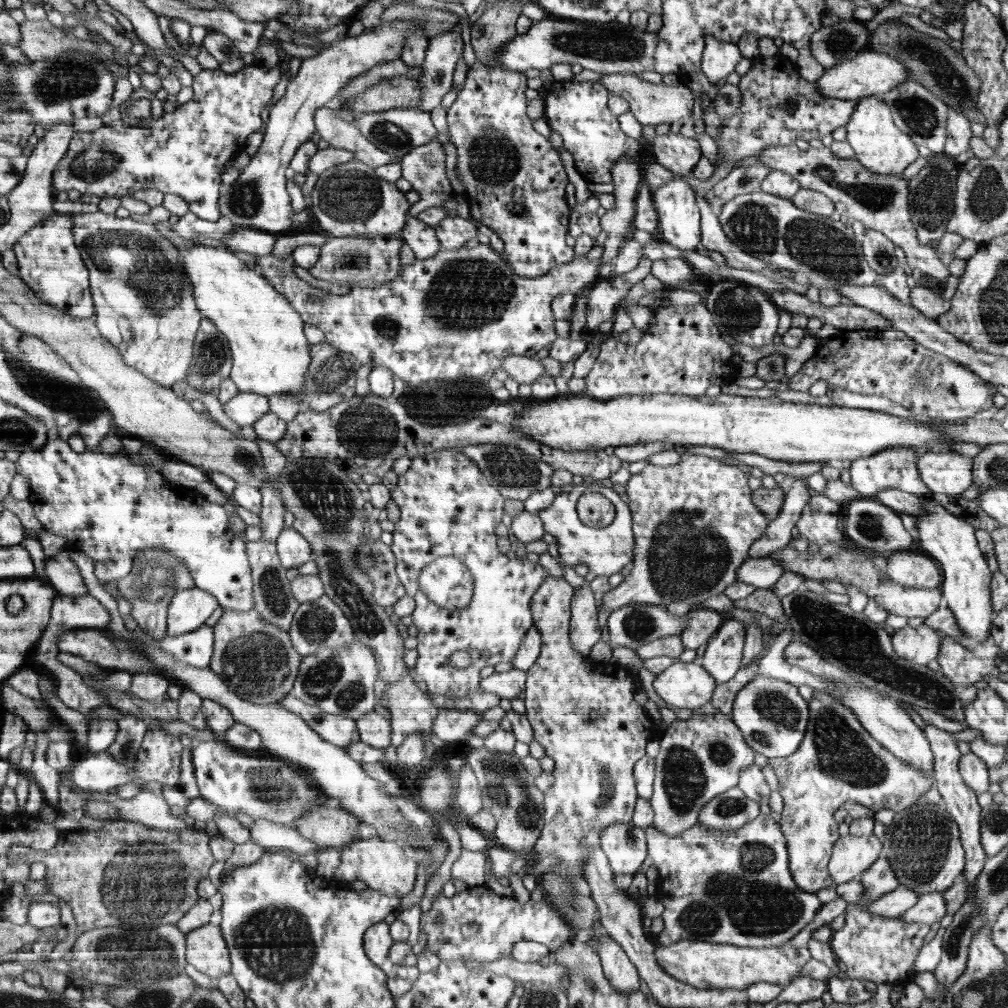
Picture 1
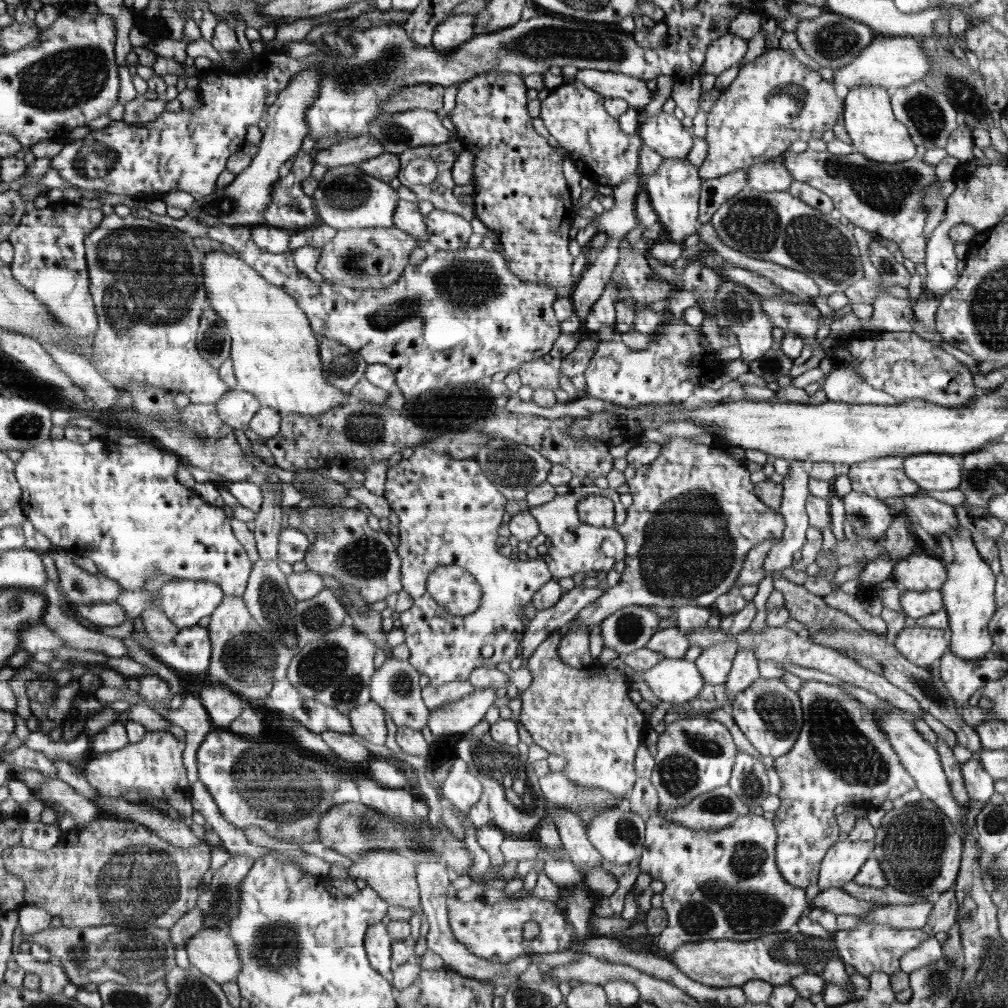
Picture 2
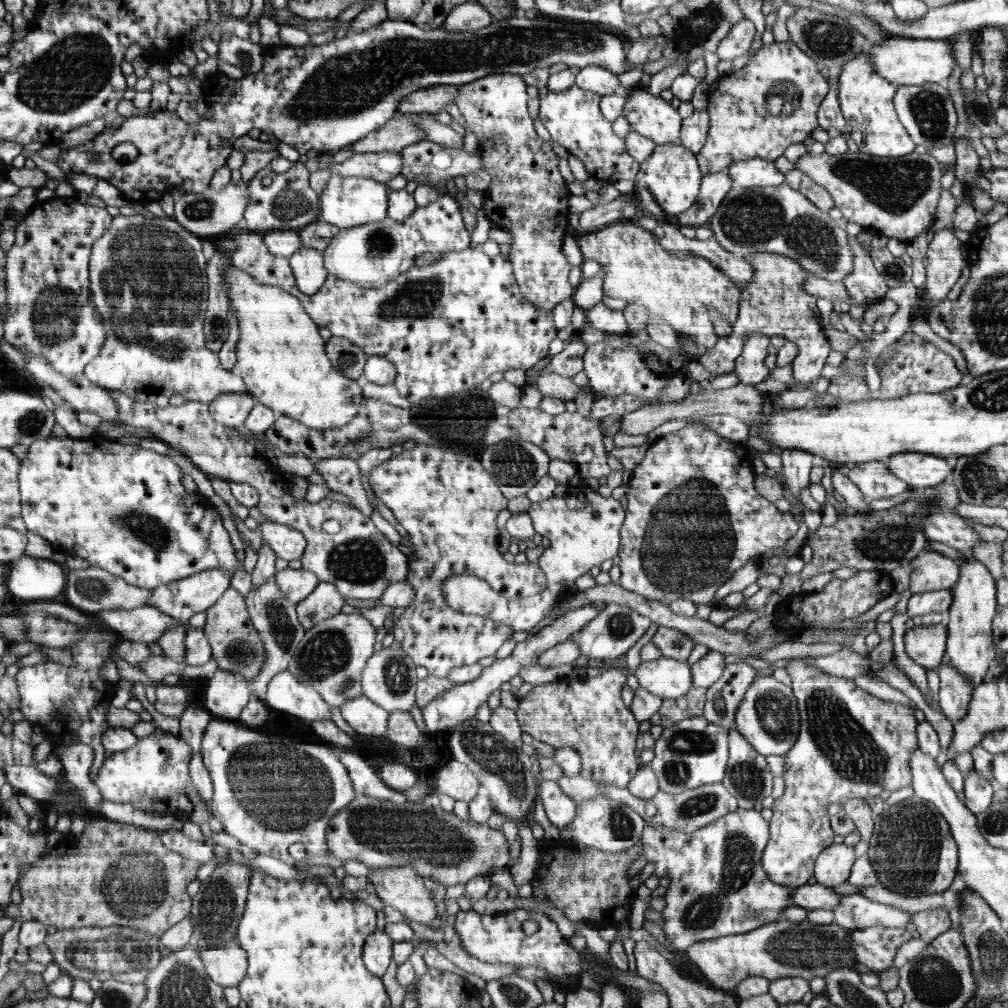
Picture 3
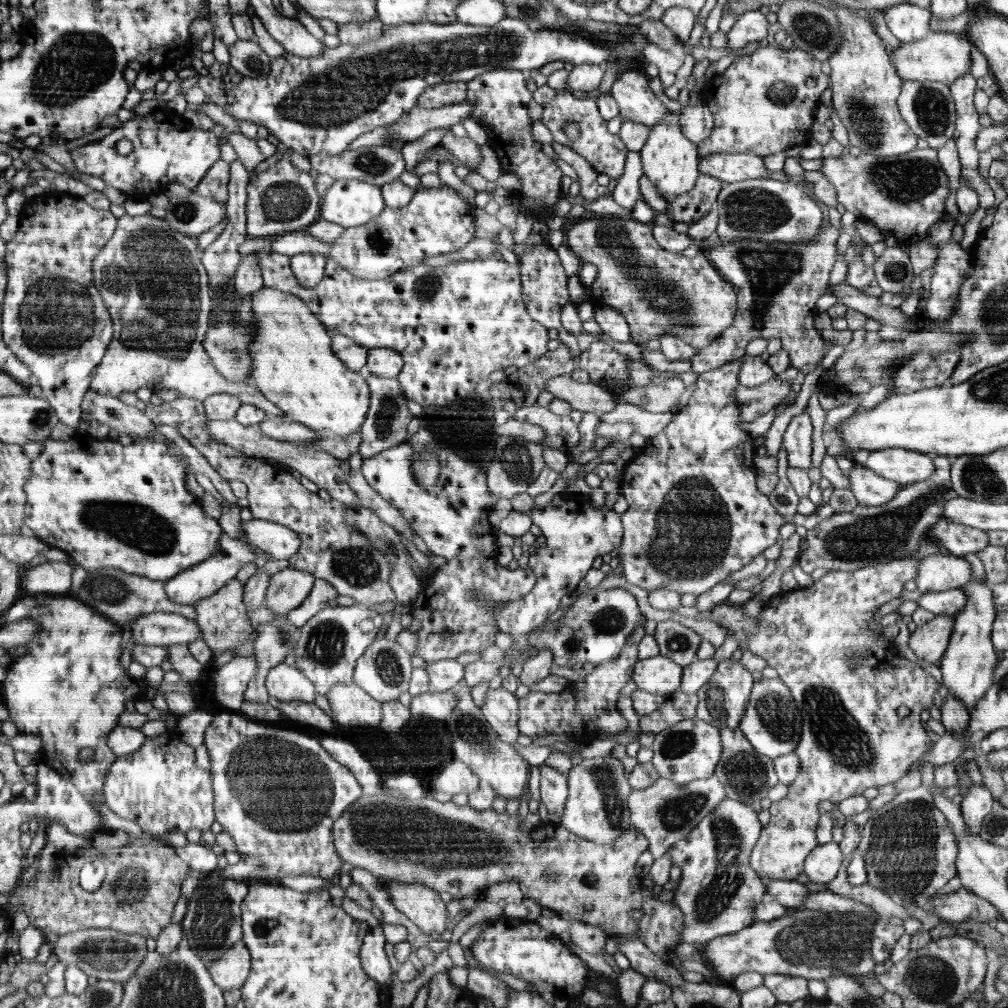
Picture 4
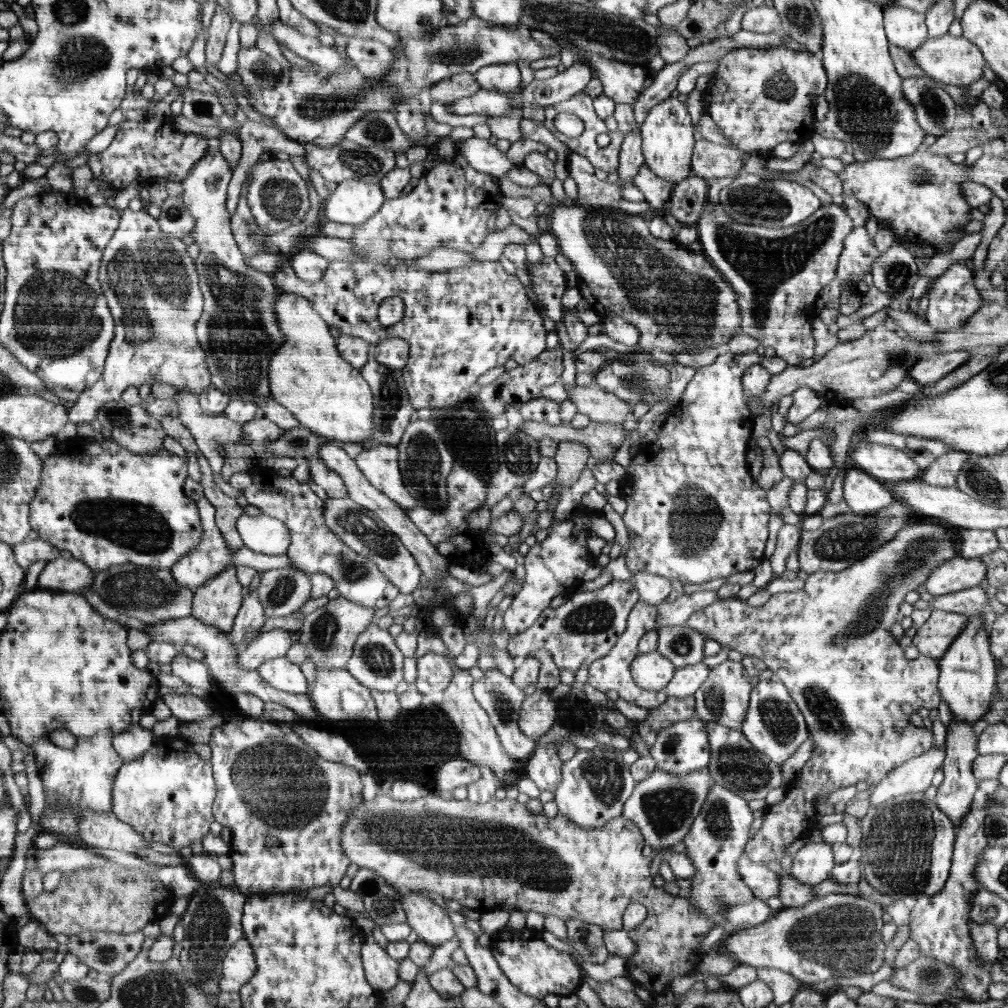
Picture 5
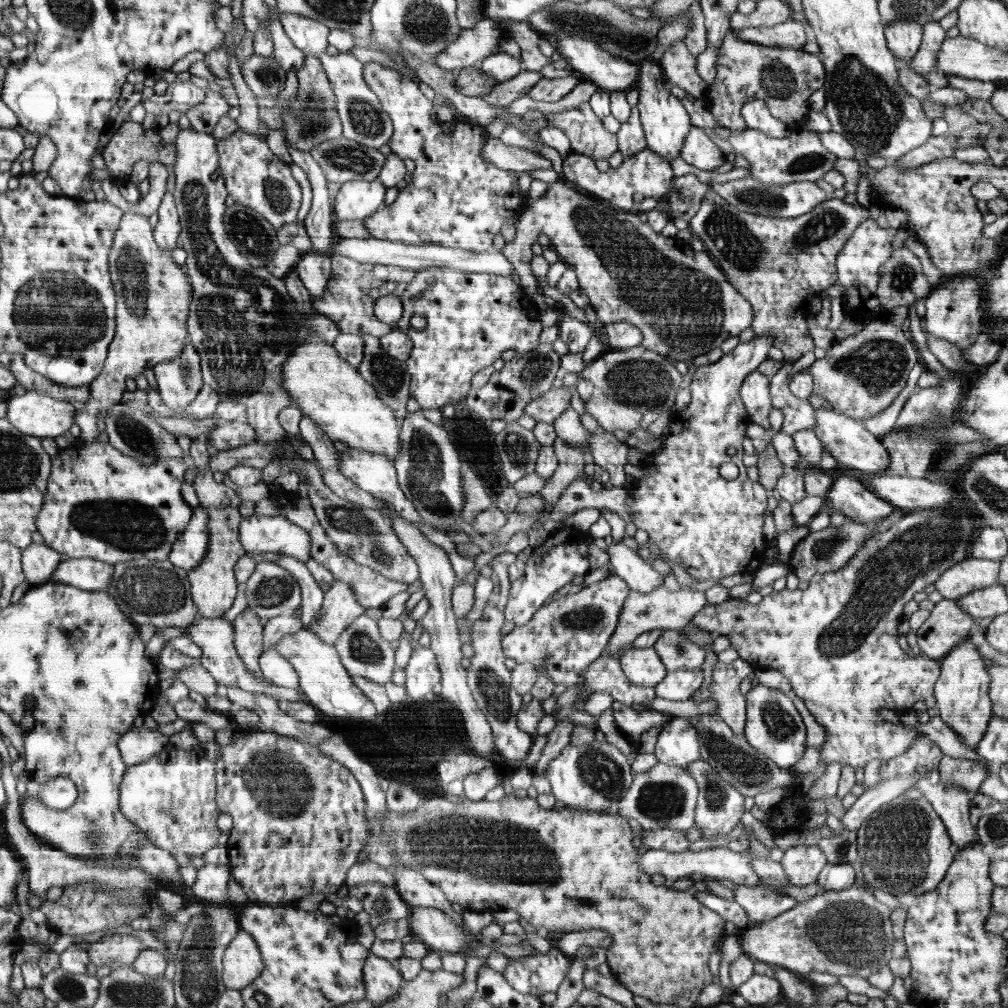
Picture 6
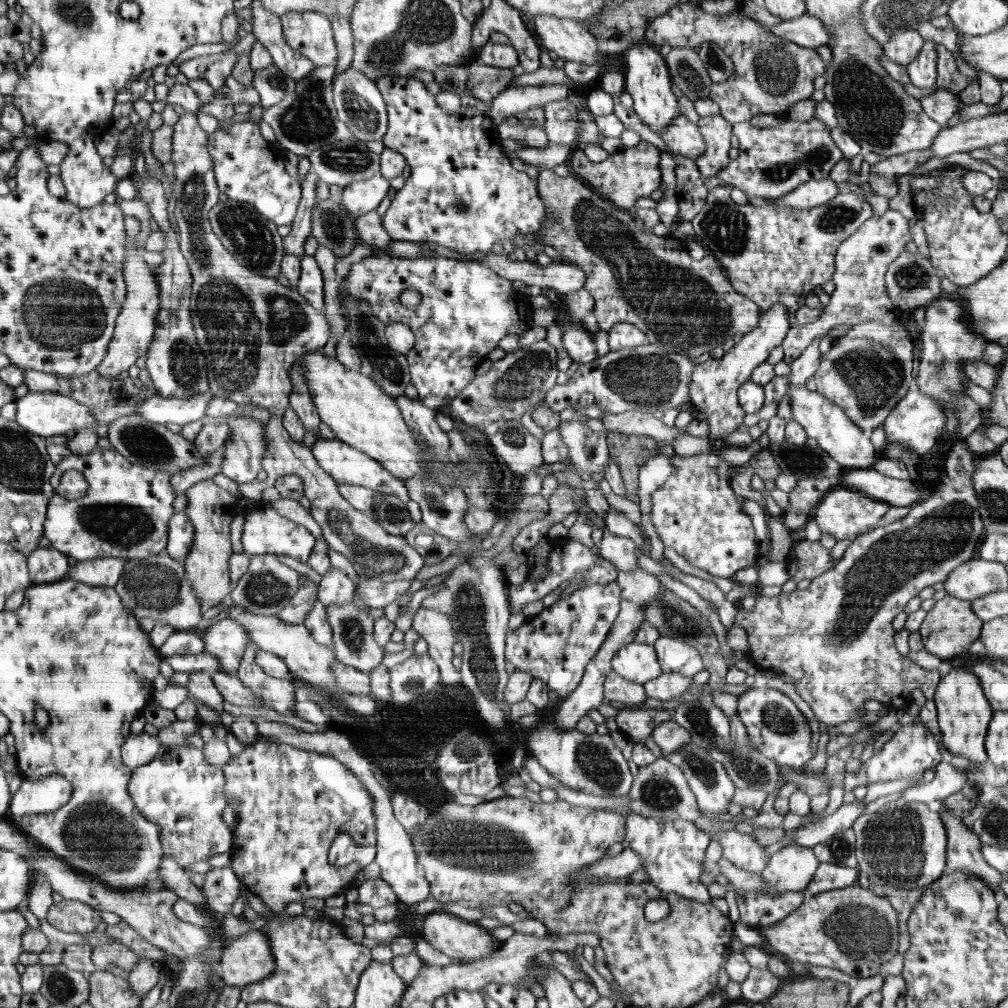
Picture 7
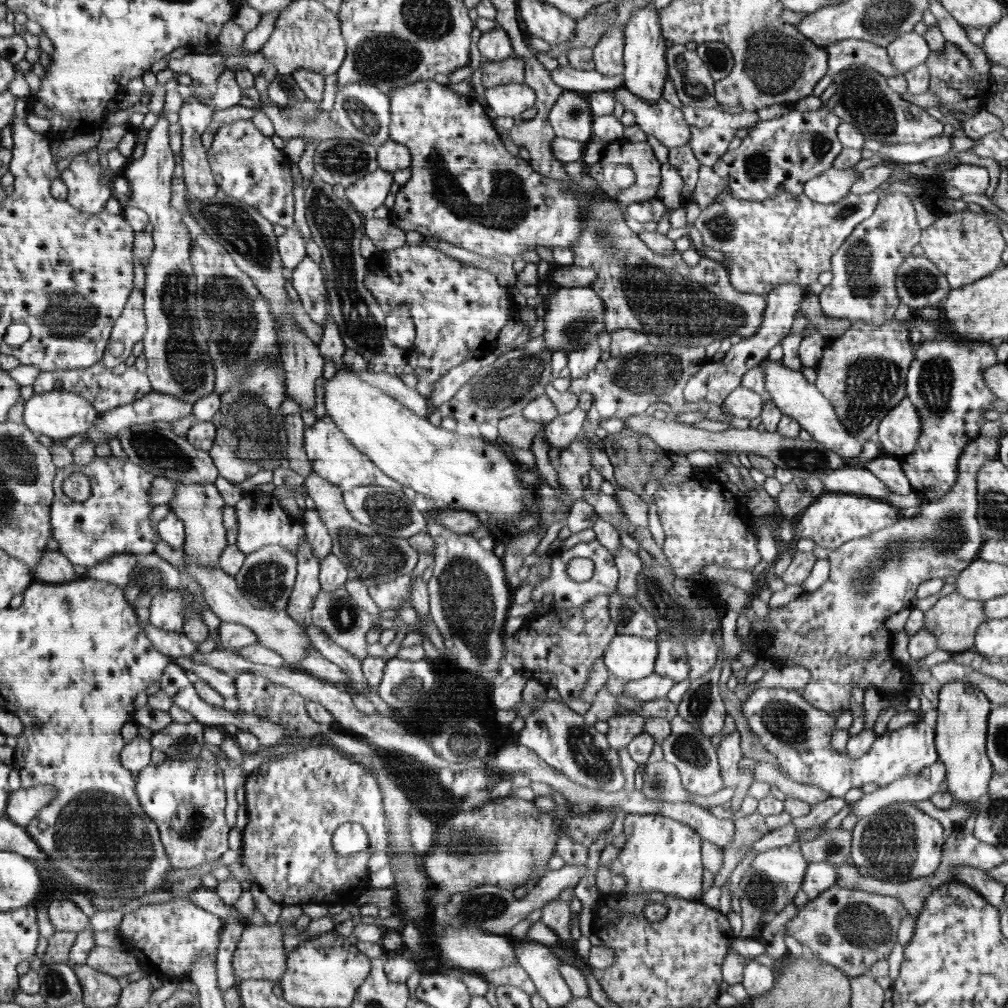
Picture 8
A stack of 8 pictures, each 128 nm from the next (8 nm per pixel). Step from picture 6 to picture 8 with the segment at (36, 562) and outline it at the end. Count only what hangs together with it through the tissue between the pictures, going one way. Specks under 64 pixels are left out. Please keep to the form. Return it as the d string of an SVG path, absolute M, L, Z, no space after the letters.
M50 550L44 553L43 560L36 565L33 574L35 582L60 585L76 581L80 577L81 571L64 554Z

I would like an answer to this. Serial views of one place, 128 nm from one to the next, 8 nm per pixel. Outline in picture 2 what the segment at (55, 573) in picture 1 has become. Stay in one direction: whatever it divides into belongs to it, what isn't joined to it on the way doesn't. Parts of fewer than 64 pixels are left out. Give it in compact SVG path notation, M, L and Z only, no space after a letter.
M54 549L52 559L58 568L60 586L70 603L114 602L124 588L102 573L89 574L73 562L72 554Z

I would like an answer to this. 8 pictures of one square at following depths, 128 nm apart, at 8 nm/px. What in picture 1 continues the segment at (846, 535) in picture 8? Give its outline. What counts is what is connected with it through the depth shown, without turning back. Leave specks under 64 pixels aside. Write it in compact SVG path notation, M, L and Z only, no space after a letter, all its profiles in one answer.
M905 446L885 448L872 456L858 458L851 461L849 472L851 474L851 485L862 497L875 498L878 493L887 488L898 488L900 491L914 495L930 497L929 488L922 482L918 474L917 460L919 453Z

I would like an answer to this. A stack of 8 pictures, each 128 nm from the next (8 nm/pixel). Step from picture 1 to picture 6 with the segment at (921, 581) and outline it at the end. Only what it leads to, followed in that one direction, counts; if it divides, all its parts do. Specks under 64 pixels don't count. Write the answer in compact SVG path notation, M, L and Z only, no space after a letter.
M969 557L948 568L934 583L944 599L958 600L970 592L998 583L998 561Z

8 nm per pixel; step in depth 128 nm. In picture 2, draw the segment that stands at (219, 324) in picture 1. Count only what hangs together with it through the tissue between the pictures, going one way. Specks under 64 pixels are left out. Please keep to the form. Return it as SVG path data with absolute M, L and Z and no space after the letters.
M228 249L210 251L205 256L203 275L208 304L226 321L231 334L230 357L240 390L253 394L262 406L273 408L280 415L296 413L302 416L320 416L345 404L348 394L327 381L311 321L291 293L272 283L268 284L256 269L252 270L241 258L234 258Z

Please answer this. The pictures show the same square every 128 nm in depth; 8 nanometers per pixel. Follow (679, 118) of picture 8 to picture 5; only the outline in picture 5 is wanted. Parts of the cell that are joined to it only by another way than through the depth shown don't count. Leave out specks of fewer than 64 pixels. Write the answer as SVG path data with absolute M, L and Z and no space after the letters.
M700 139L694 148L692 165L695 166L696 177L736 177L745 165L744 154L732 146Z

